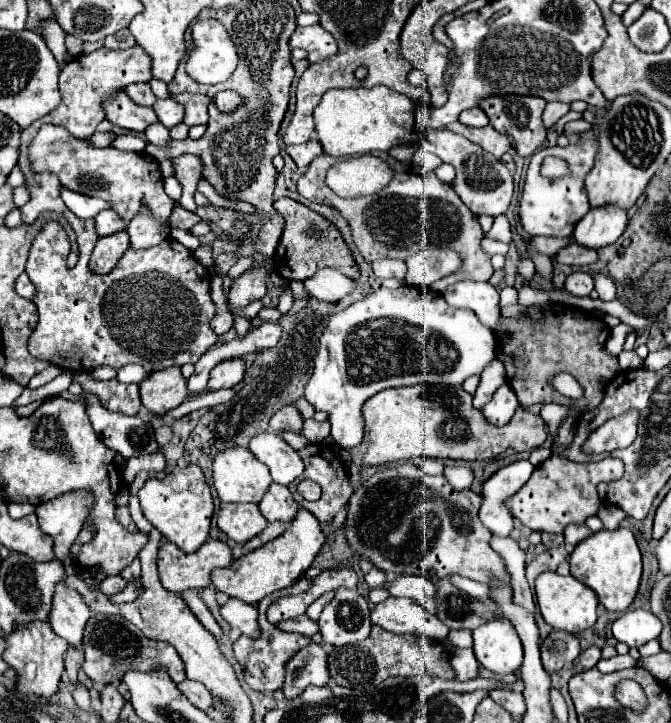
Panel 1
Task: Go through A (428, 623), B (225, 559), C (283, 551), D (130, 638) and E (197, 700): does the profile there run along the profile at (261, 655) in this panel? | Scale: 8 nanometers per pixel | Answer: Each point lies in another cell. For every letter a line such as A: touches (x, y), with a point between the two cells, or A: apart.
A: apart
B: apart
C: touches (279, 590)
D: apart
E: apart

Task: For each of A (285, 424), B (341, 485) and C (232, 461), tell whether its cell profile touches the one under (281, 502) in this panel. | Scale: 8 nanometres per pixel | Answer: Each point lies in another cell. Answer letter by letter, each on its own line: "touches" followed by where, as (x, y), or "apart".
A: apart
B: touches (292, 496)
C: touches (265, 492)

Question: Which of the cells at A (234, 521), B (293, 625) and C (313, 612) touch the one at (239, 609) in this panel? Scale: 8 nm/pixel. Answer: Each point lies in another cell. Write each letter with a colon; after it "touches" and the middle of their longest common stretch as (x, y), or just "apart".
A: apart
B: apart
C: apart

